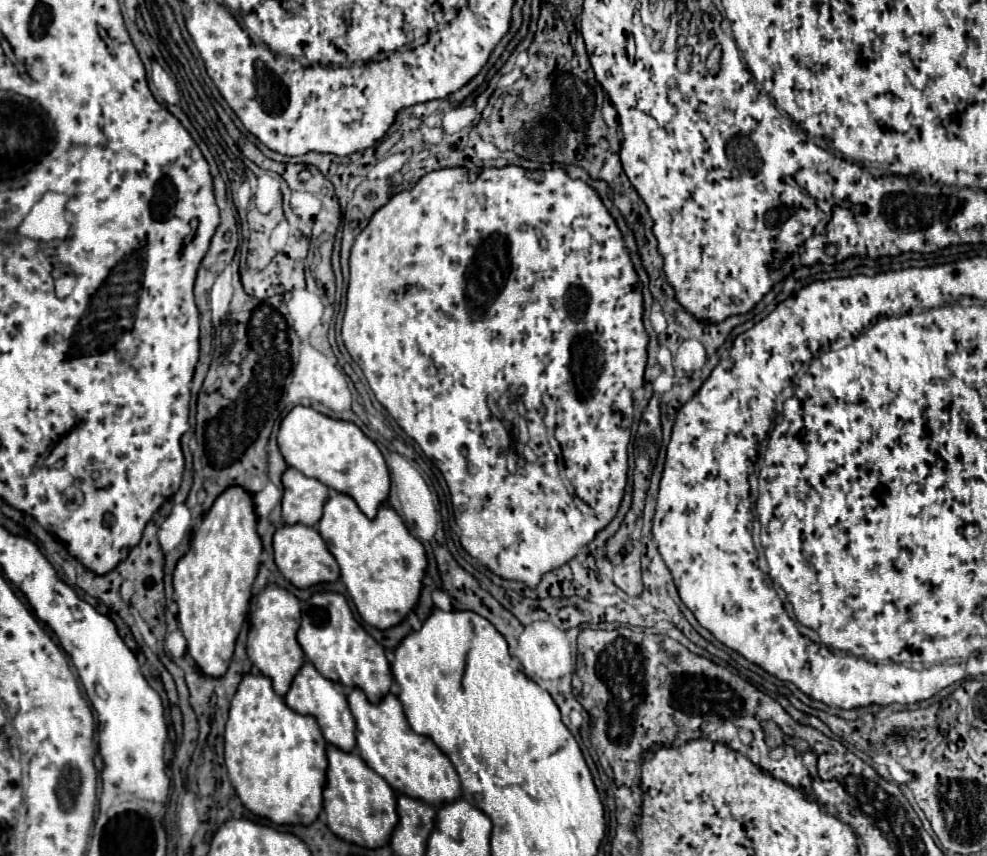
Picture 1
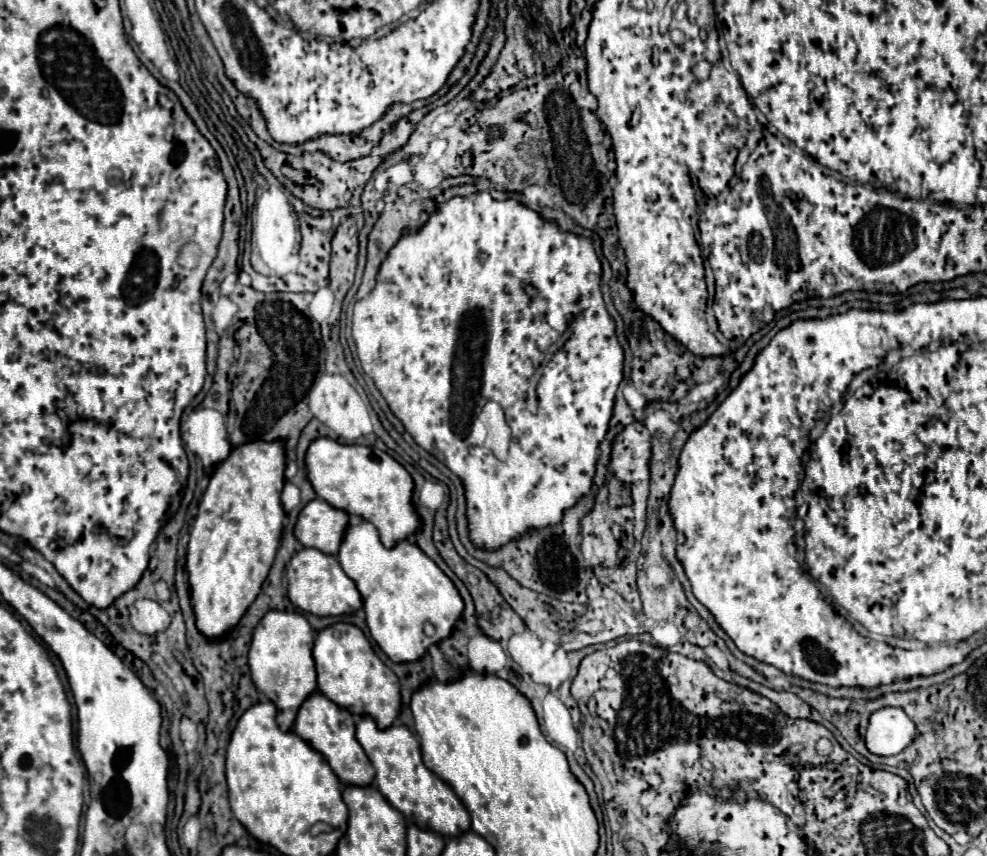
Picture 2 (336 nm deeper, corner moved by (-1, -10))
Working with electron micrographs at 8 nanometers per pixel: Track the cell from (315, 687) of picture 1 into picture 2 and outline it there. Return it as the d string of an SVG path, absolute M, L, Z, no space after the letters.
M318 691L312 693L302 703L296 723L294 723L294 733L300 735L308 745L312 745L318 753L322 753L326 757L328 765L332 767L336 777L342 781L342 785L366 787L366 785L372 785L372 781L374 781L374 767L372 767L370 759L364 755L364 749L360 747L360 743L356 741L354 731L356 731L356 727L354 727L352 715Z

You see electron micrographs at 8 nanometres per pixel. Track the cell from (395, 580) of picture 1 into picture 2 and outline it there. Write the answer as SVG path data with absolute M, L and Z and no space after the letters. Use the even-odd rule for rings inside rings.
M362 521L346 529L338 551L344 573L356 583L366 611L372 639L394 663L414 663L424 657L432 643L448 639L464 611L464 601L446 573L408 539L394 549L386 549L378 539L378 529ZM424 623L436 627L434 637L426 637Z

